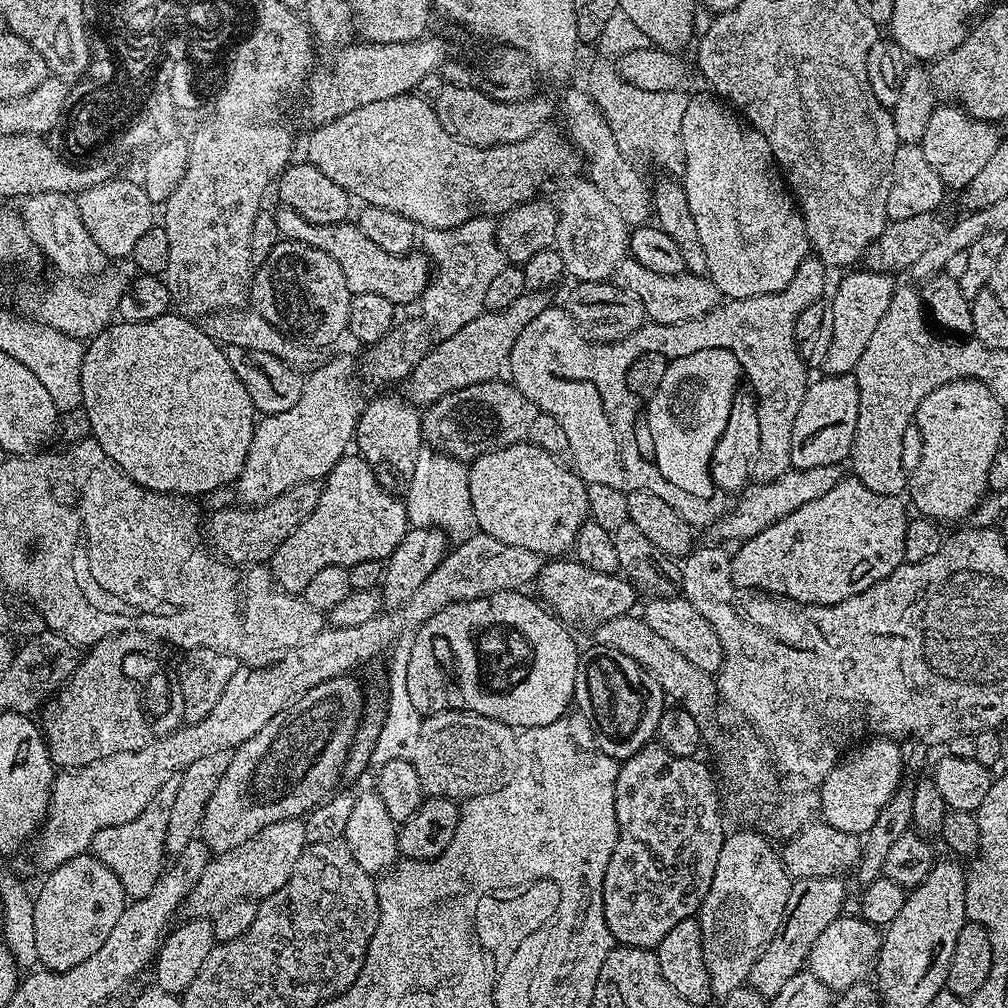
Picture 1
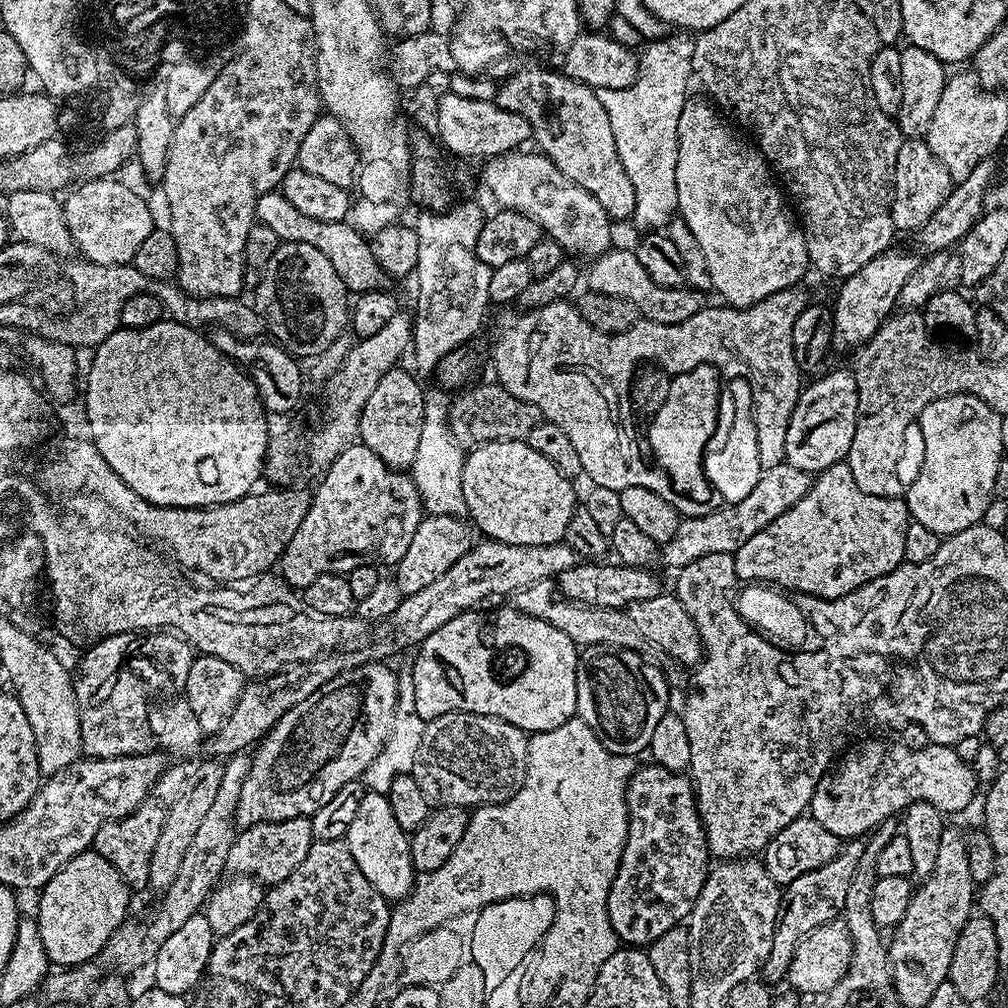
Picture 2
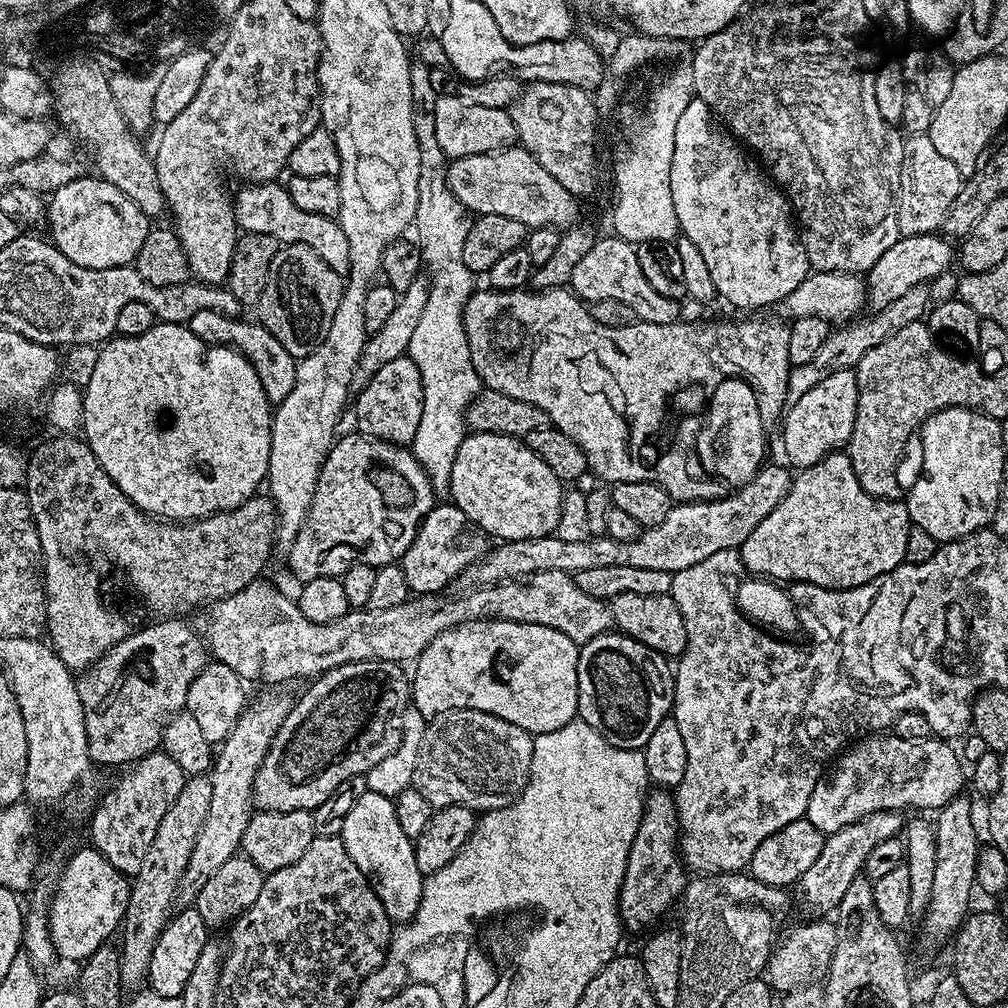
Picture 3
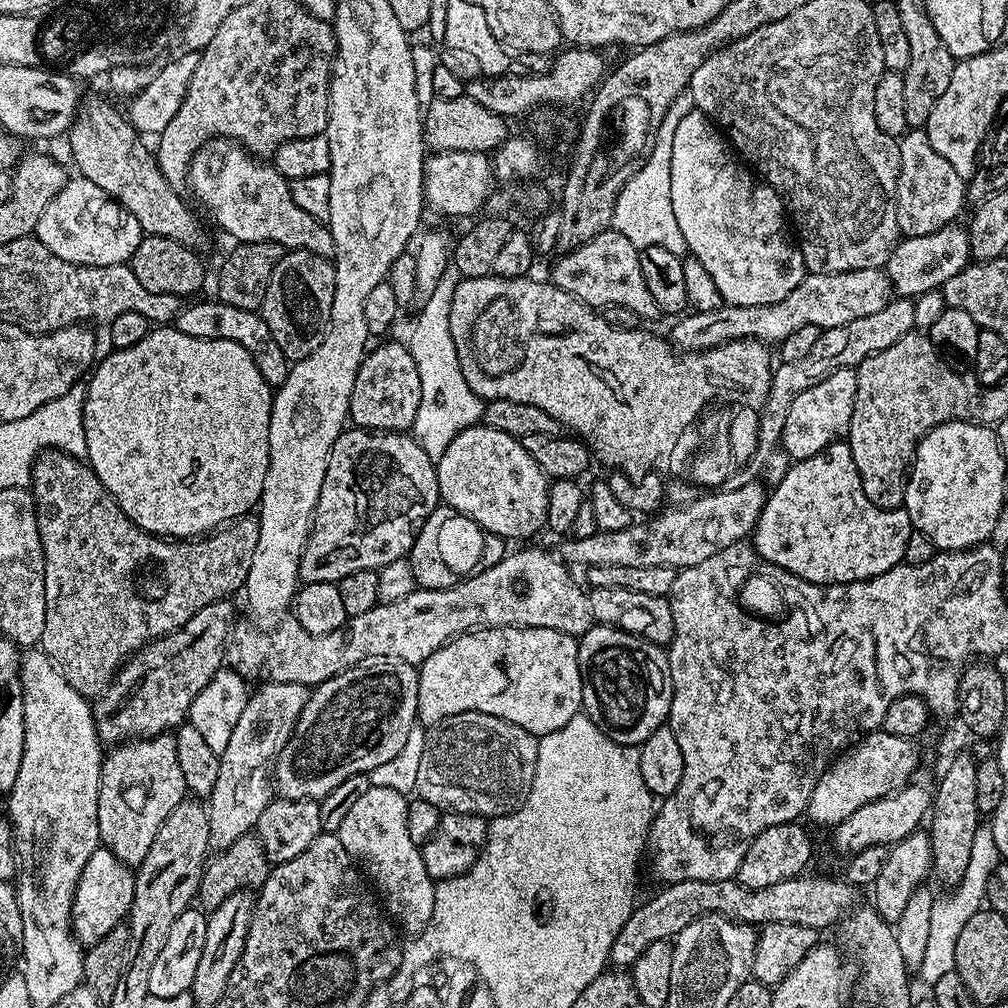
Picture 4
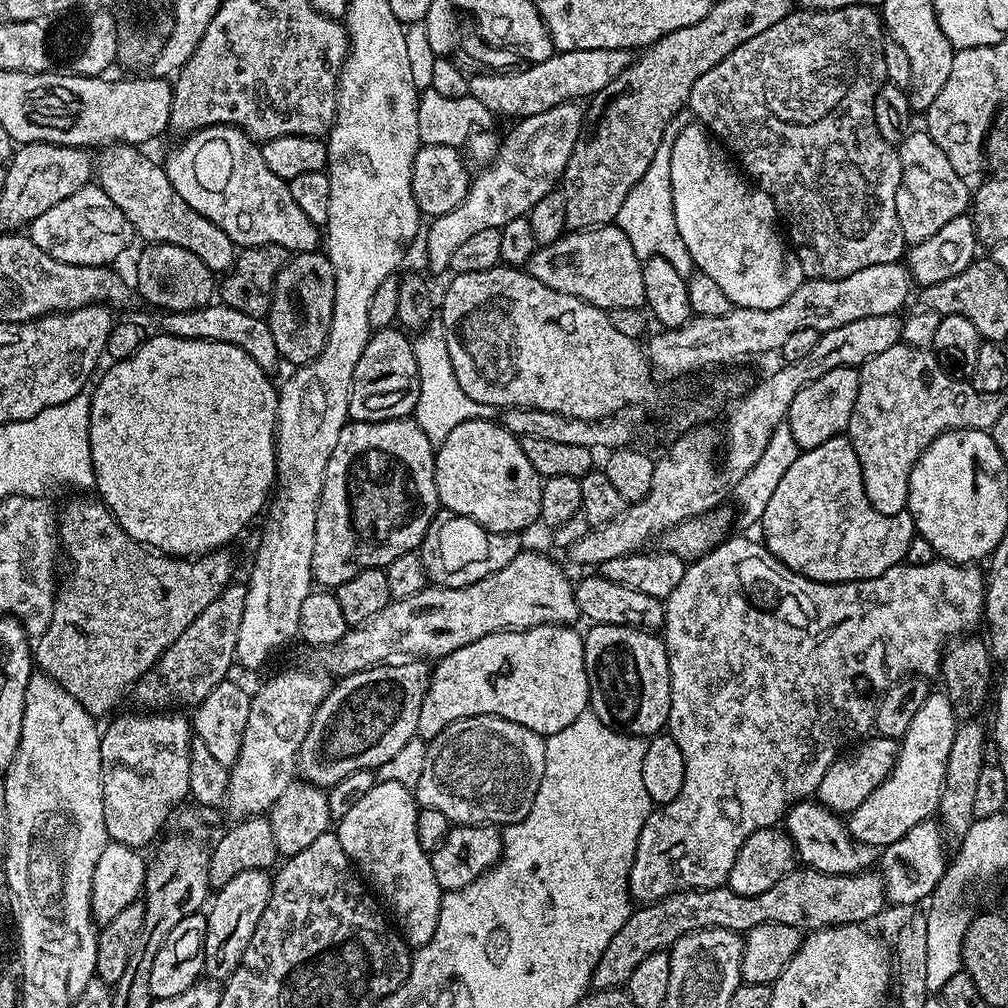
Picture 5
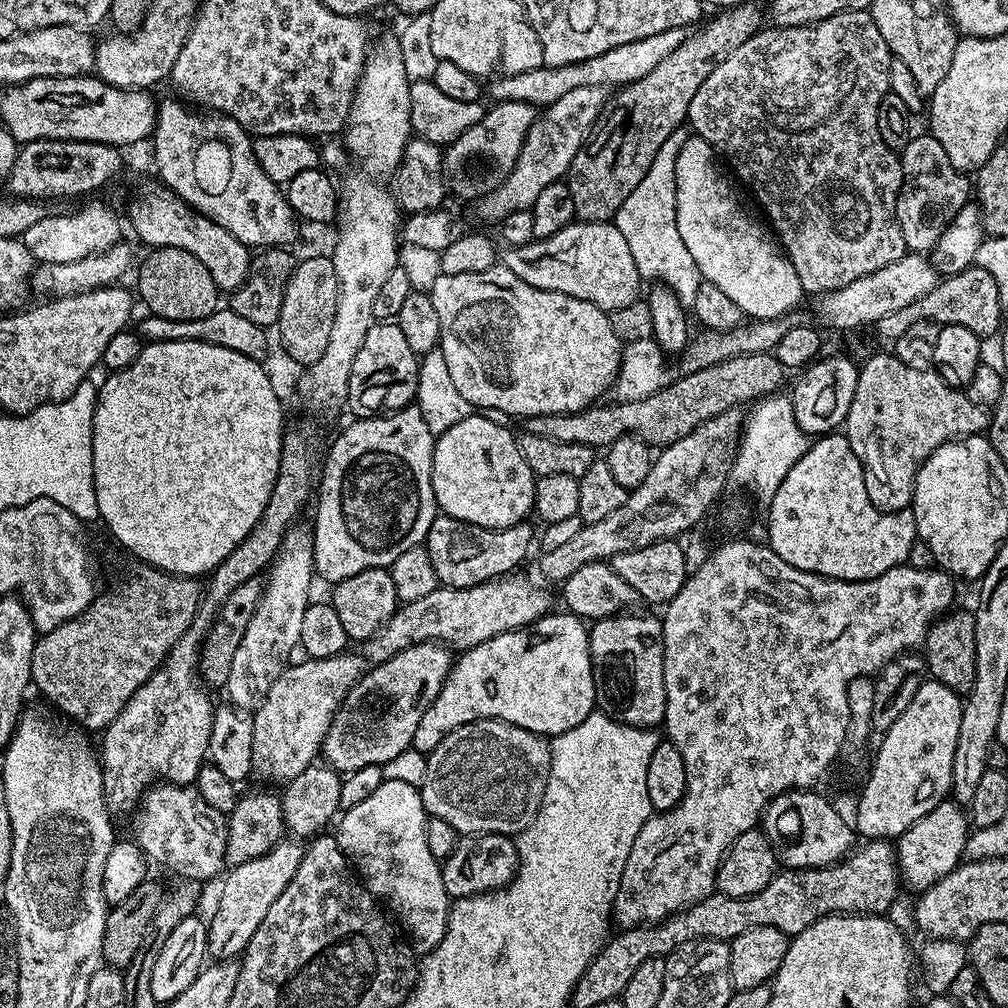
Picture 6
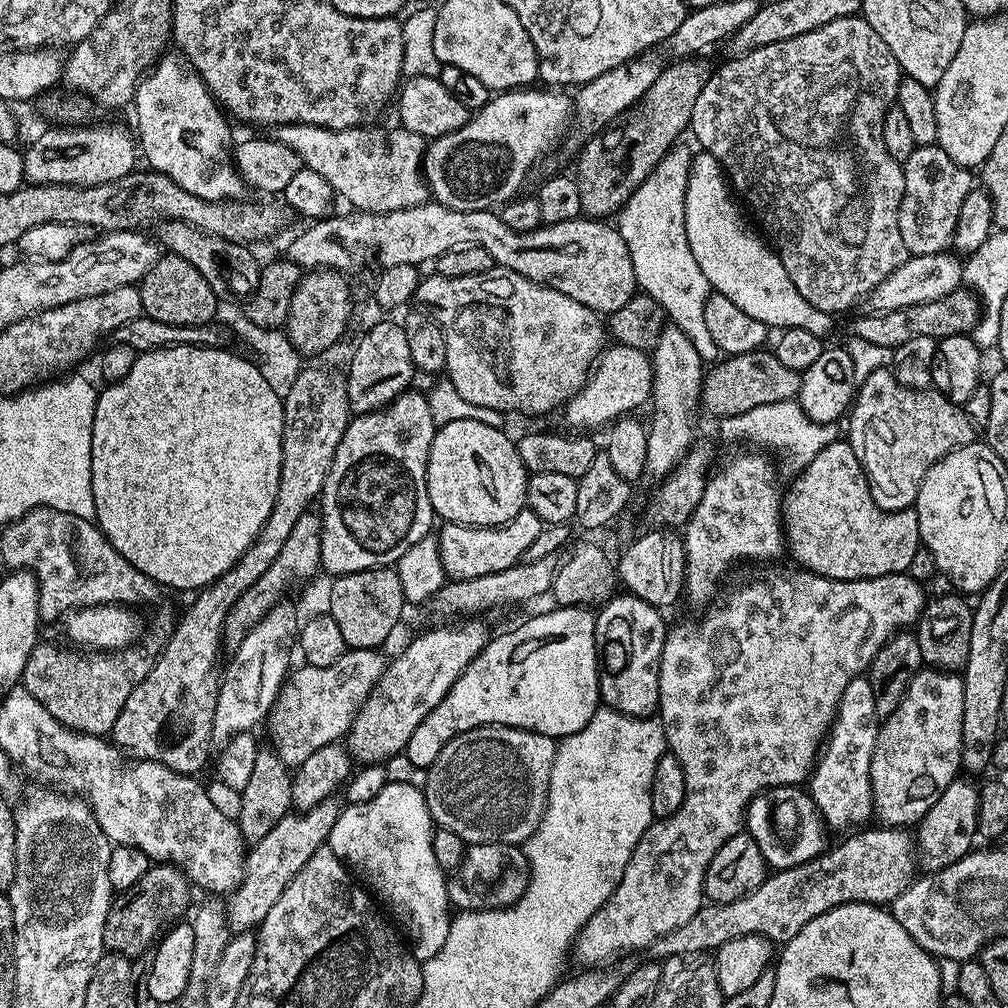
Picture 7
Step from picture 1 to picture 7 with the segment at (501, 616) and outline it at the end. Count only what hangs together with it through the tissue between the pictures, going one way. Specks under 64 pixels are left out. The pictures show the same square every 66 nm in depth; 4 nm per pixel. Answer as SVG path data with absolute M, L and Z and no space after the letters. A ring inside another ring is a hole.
M556 606L553 609L553 612L544 612L541 616L530 617L525 624L518 625L513 632L504 632L501 636L493 635L489 639L488 645L480 651L478 658L474 658L474 662L470 662L470 666L466 666L466 670L457 678L454 686L450 686L446 698L442 698L442 702L438 702L438 706L434 706L434 710L430 710L430 714L426 714L426 718L422 718L422 722L418 722L418 730L414 730L414 734L410 734L410 742L404 747L403 755L408 756L414 766L427 770L436 761L442 746L446 746L446 742L450 742L458 734L481 728L487 724L501 724L507 728L524 728L527 732L537 732L543 736L563 738L570 734L578 734L578 730L582 730L586 726L586 722L590 722L590 718L594 718L597 708L601 707L602 704L600 699L598 645L596 642L596 612L591 607Z

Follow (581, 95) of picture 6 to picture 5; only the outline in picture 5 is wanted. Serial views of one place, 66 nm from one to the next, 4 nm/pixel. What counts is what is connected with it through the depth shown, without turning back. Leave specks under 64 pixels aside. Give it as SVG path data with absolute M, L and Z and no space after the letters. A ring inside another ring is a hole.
M571 100L554 106L546 112L519 119L514 124L515 127L507 134L506 138L501 139L491 162L479 171L481 172L479 175L476 174L471 179L471 186L467 196L463 198L463 202L456 209L435 217L429 223L431 226L429 230L427 227L424 239L426 238L426 260L432 273L440 274L444 271L447 273L451 267L454 251L458 250L458 247L462 246L463 242L466 242L471 235L478 234L483 230L504 228L507 222L512 222L520 216L527 216L539 199L555 191L564 177L570 154L573 153L574 146L580 140L586 122L585 111L582 106L581 108L579 106L581 106L579 103Z

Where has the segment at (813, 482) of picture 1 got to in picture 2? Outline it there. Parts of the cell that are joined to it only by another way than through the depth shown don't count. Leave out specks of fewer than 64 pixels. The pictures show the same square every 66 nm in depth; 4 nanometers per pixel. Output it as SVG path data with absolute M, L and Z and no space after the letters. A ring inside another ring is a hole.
M786 462L764 468L754 490L742 502L725 503L713 507L704 516L681 519L677 532L662 544L662 560L664 556L672 570L679 570L706 554L735 554L741 546L750 542L750 538L754 538L754 534L758 534L758 530L766 530L766 526L773 524L782 514L786 514L786 510L790 510L790 506L794 506L794 502L801 500L810 490L813 479L813 473L798 470L798 466L790 466Z

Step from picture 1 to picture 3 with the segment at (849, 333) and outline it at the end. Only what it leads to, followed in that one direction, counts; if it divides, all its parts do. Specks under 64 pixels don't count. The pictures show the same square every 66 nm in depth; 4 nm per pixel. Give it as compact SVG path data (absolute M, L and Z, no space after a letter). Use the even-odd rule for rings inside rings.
M940 234L926 236L901 236L874 262L872 269L866 274L866 304L875 310L890 306L894 298L902 298L906 290L919 284L928 284L938 274L949 271L954 264L954 244L951 239Z

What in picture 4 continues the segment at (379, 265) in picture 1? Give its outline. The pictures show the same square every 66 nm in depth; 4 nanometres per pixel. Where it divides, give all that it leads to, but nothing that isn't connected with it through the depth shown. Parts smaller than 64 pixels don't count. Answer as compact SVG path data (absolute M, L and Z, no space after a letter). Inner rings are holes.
M211 140L203 144L192 159L188 167L187 183L192 184L198 199L204 203L204 208L220 223L224 232L233 236L233 241L245 244L246 242L278 242L285 248L304 248L310 254L331 257L335 253L334 238L330 234L325 221L306 214L306 210L298 207L292 197L292 185L285 180L271 163L261 162L251 152L234 140Z

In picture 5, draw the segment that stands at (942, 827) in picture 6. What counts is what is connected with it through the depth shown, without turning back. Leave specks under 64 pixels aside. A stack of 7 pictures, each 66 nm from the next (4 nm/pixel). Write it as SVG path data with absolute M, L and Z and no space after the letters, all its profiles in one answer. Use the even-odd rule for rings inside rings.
M929 818L918 822L918 826L906 830L906 834L902 834L902 838L898 838L898 842L889 844L883 849L878 861L878 872L883 879L884 895L889 905L916 904L919 900L927 901L931 897L932 892L938 886L938 882L944 877L946 856L944 860L943 839L945 840L945 837L942 835L942 829L939 823L935 819Z

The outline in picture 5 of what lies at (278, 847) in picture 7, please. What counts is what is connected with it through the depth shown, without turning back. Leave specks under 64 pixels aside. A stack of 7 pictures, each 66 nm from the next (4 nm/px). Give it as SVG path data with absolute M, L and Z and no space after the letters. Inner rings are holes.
M251 868L238 874L238 878L230 878L230 882L226 882L226 886L222 886L211 897L206 912L208 921L204 947L204 976L207 979L223 982L234 974L234 970L238 970L242 954L246 954L246 946L250 946L254 930L258 930L258 918L262 918L262 910L273 903L272 888L273 877L265 869Z

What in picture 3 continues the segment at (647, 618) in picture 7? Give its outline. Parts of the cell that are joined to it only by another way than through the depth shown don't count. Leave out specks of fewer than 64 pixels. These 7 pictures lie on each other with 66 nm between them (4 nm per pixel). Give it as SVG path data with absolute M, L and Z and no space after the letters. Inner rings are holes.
M609 630L579 645L579 719L585 720L611 747L643 749L658 722L669 719L674 691L674 668L669 657L642 642Z

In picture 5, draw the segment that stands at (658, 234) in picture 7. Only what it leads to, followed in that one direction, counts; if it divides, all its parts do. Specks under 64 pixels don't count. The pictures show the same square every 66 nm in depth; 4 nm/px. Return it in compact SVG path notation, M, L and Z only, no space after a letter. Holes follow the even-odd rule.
M669 126L658 150L654 154L654 162L642 174L642 178L626 194L626 202L622 202L622 210L618 210L614 221L615 227L630 238L630 246L634 246L634 254L642 258L657 256L666 258L678 274L686 278L691 276L694 265L690 258L690 250L686 250L686 242L682 242L682 234L678 234L678 222L674 222L674 198L672 197L672 187L670 186L670 150L674 146L674 138L677 129Z

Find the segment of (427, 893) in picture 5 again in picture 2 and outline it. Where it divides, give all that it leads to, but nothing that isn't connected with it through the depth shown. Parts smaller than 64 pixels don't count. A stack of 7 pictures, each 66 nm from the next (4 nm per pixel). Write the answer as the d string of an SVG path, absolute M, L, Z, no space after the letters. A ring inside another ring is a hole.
M365 791L362 802L358 802L354 822L350 822L346 843L350 854L354 854L354 862L358 862L358 870L366 874L366 882L370 882L370 886L389 902L405 899L418 875L412 866L409 839L409 833L404 832L394 818L387 795Z

